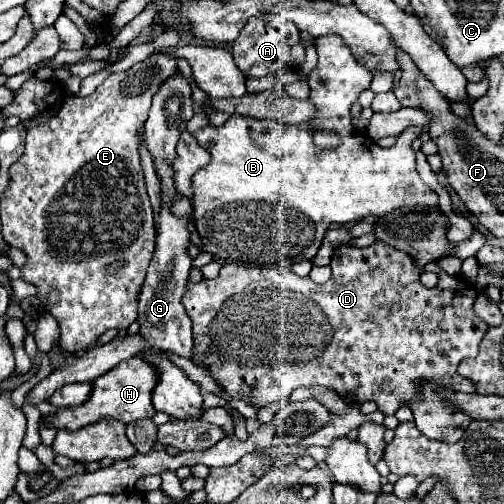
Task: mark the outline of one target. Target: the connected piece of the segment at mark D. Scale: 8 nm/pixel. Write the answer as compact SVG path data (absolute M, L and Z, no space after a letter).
M375 241L369 247L349 247L349 245L341 245L339 249L335 249L333 257L331 257L331 269L333 275L327 283L317 285L315 281L311 281L309 277L299 277L295 275L289 267L283 269L283 265L279 267L245 267L239 263L225 263L219 271L219 277L215 279L203 279L199 283L189 283L187 285L187 293L183 295L183 305L187 315L191 317L193 323L193 357L191 361L199 361L199 367L203 367L211 377L215 377L215 381L219 383L219 387L233 399L247 399L253 403L253 407L265 407L269 403L275 401L283 401L289 399L291 391L299 389L299 387L313 387L313 385L323 385L327 389L337 391L341 397L347 397L351 403L363 403L363 401L375 401L377 407L385 413L385 415L393 415L399 407L409 407L415 415L415 425L417 429L427 435L429 439L437 439L437 441L445 441L445 443L455 443L461 439L463 431L467 429L467 425L471 423L471 417L467 413L463 413L461 409L449 405L447 401L443 401L435 389L437 387L445 387L451 391L461 391L461 393L475 393L473 381L457 375L453 379L447 379L447 375L457 373L457 367L463 359L467 357L475 357L481 339L487 333L487 323L479 321L479 317L475 317L475 313L471 313L471 305L477 297L477 291L471 287L469 281L465 279L457 279L451 277L447 273L443 273L443 269L439 267L439 263L427 263L425 271L435 271L439 275L439 281L435 287L425 287L419 279L419 269L415 269L411 257L407 257L407 253L393 249L391 245L383 243L383 241Z

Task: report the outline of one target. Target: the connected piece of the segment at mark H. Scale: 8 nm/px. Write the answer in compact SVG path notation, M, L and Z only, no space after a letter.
M139 355L121 361L115 369L111 369L111 373L103 373L103 377L97 377L91 385L93 389L89 393L89 399L83 405L61 407L57 409L55 415L45 415L41 423L55 429L77 431L101 419L117 419L123 423L131 423L147 417L151 419L155 415L155 409L151 405L151 389L155 387L155 369L151 369L151 365L147 365Z

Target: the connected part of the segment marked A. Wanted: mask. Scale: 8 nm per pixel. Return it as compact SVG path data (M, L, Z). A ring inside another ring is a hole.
M261 13L259 17L251 17L233 41L233 59L245 77L265 77L283 73L285 69L298 70L305 61L305 47L299 29L291 21L275 13Z

